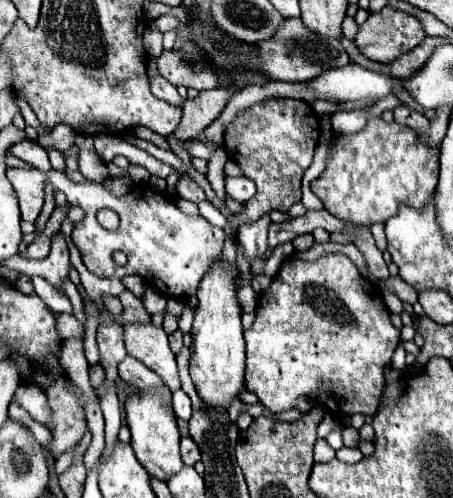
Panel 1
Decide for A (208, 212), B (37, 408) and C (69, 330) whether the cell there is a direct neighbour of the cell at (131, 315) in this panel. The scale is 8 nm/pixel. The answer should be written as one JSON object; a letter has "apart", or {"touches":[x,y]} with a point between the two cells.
{"A":"apart","B":"apart","C":"apart"}

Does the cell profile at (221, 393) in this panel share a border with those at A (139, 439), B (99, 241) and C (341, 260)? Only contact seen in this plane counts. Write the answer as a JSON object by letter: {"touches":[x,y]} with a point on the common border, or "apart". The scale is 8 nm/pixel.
{"A":"apart","B":{"touches":[205,275]},"C":{"touches":[244,357]}}

